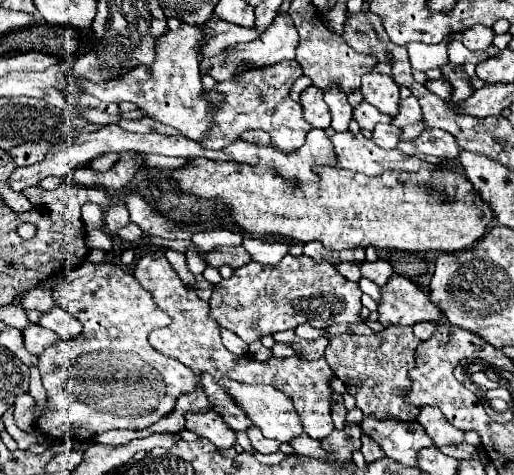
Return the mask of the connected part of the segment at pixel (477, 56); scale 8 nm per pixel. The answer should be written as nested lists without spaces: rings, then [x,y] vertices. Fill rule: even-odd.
[[[454,39],[450,45],[448,45],[448,59],[452,61],[452,63],[482,63],[482,61],[486,61],[486,59],[490,59],[492,55],[496,55],[498,53],[498,49],[496,49],[496,45],[490,45],[486,51],[470,51],[470,49],[466,49],[464,45],[462,45],[462,41],[460,39]]]

